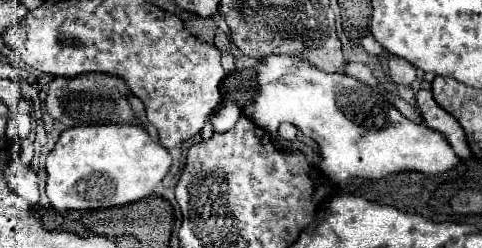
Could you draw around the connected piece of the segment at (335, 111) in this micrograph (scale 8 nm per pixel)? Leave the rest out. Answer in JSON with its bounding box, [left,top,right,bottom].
[243,54,459,184]

